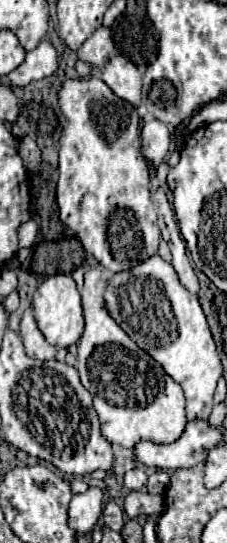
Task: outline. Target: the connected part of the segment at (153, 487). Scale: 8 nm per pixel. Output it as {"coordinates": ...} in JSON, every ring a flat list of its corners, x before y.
{"coordinates":[[157,471,147,481,147,493,151,493,151,495,163,495,165,489,167,489,167,483,169,483,169,475,165,471]]}

